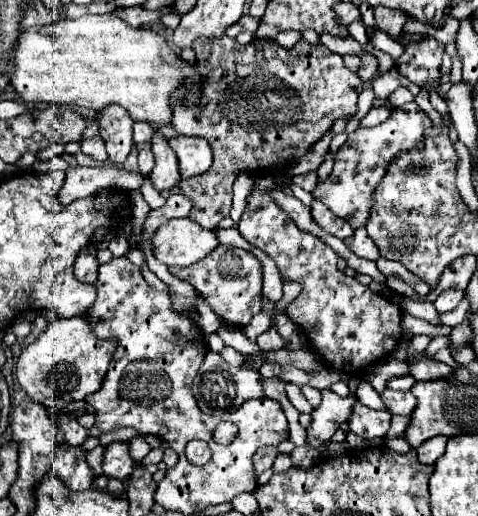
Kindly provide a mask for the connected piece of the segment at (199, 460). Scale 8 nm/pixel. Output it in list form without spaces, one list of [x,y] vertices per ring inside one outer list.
[[[190,441],[186,445],[186,457],[194,463],[194,465],[202,465],[210,461],[210,447],[206,445],[206,441]]]

